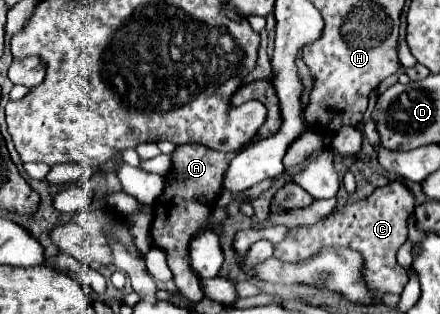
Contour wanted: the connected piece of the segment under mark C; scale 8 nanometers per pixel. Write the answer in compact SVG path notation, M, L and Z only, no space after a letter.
M389 182L383 188L376 188L375 192L368 198L347 203L339 212L329 214L327 218L323 218L321 222L317 222L311 228L289 230L285 240L275 244L273 256L279 258L279 260L285 260L285 262L301 262L301 260L307 260L313 254L317 254L321 248L345 246L345 248L351 248L351 250L355 250L355 252L359 252L363 256L363 278L365 278L365 284L369 286L371 292L377 292L381 296L385 296L385 294L401 294L405 284L407 284L407 280L409 280L409 274L407 274L405 268L401 268L397 264L395 256L397 256L399 246L407 240L407 218L413 214L413 208L415 208L413 194L401 182Z

